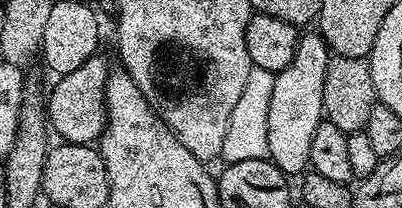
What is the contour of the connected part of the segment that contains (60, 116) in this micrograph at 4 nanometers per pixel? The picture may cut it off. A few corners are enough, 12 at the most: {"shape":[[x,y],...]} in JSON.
{"shape":[[92,57],[45,99],[50,130],[94,144],[107,125],[109,66]]}

